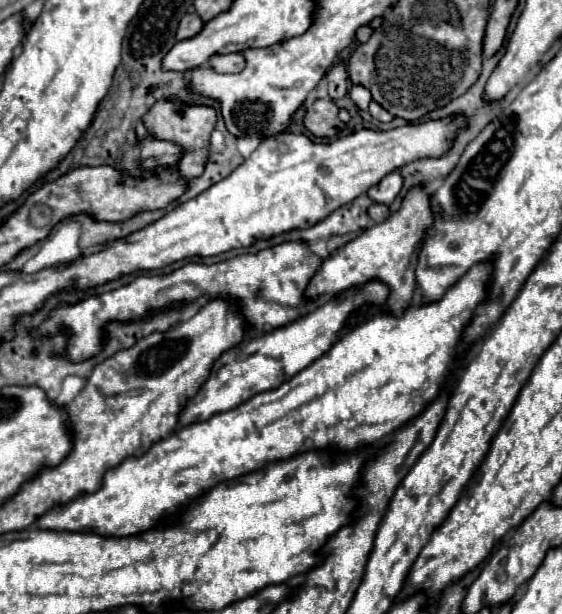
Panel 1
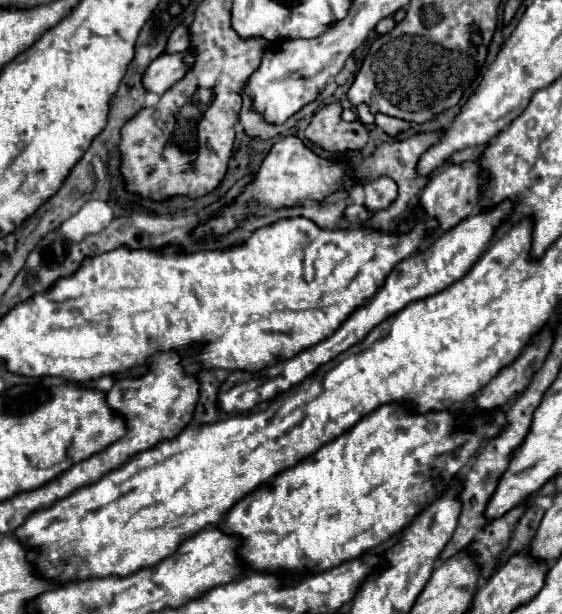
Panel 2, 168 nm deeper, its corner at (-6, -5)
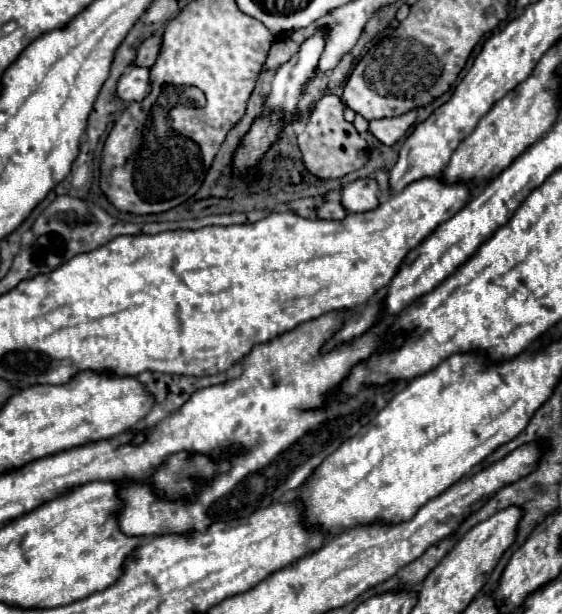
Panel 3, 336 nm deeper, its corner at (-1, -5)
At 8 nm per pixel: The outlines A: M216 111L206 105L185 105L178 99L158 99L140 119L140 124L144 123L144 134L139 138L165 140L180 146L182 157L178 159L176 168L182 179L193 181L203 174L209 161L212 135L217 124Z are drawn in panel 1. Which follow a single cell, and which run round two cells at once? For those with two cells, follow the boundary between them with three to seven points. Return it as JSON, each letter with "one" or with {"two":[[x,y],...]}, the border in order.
{"A":"one"}

